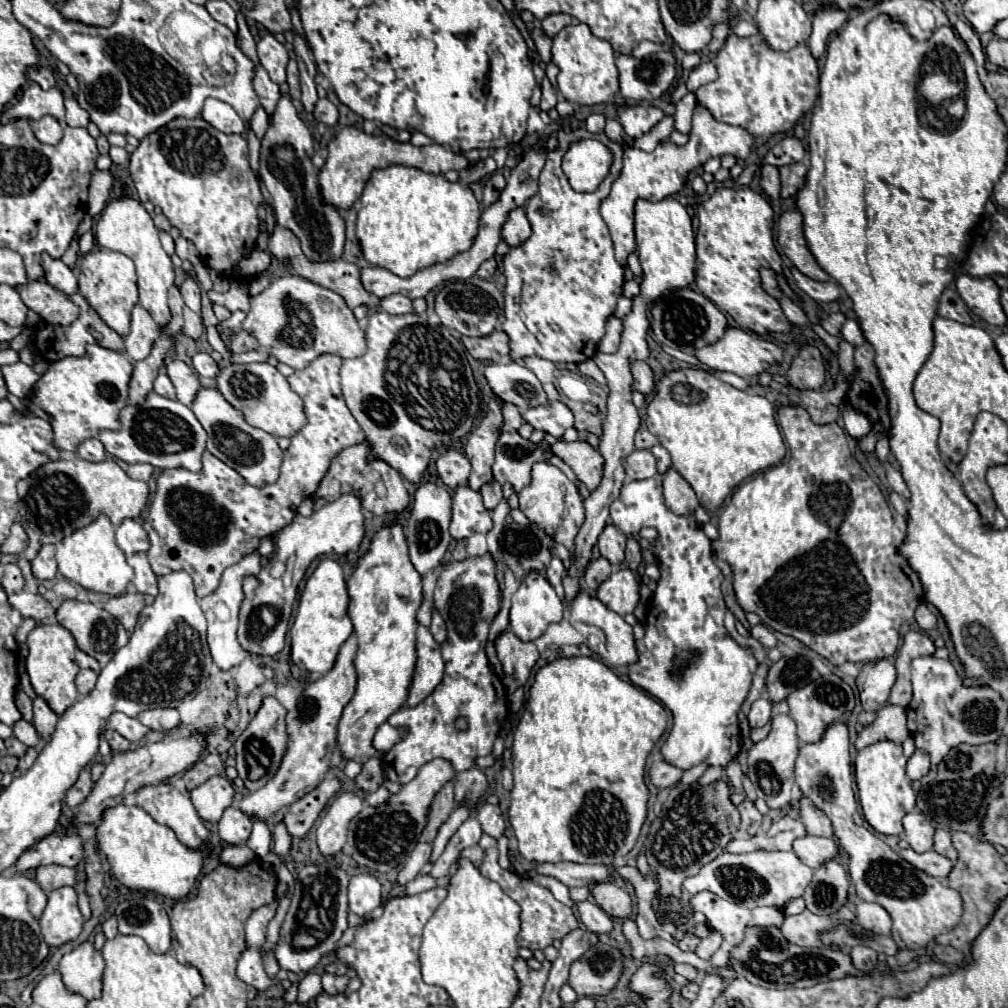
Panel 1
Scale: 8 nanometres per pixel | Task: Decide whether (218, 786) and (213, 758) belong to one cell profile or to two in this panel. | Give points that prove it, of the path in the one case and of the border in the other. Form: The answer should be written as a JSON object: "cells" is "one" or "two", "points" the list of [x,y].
{"cells":"two","points":[[187,791],[194,789],[195,787],[198,787],[199,785],[201,785],[201,783],[205,783],[205,781],[208,781],[211,777],[226,775]]}

